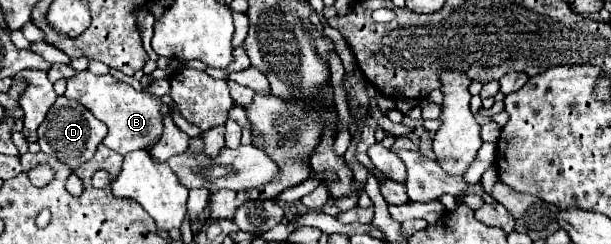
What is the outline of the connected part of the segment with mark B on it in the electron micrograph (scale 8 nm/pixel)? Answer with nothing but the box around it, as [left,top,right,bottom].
[65,71,163,155]

